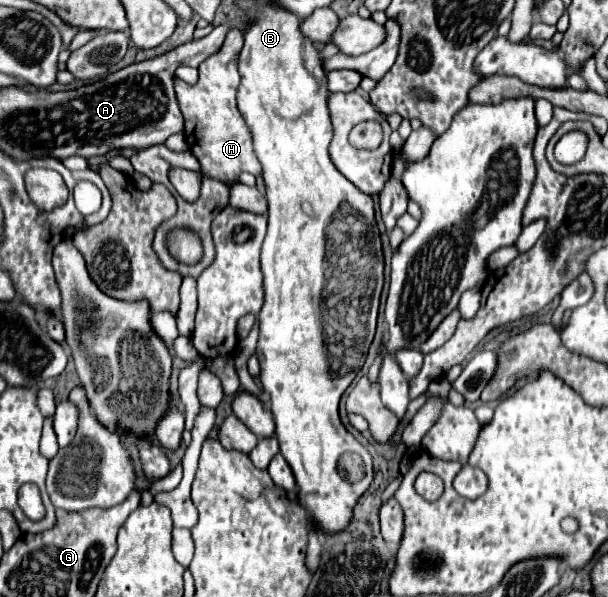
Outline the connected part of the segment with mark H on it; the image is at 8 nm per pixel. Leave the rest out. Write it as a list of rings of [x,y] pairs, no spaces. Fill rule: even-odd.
[[[230,28],[222,48],[200,64],[200,68],[198,68],[200,78],[194,86],[188,86],[186,82],[182,82],[178,78],[174,80],[178,104],[184,114],[186,126],[196,126],[190,132],[186,132],[186,128],[184,128],[184,136],[186,136],[186,142],[188,142],[192,154],[198,156],[200,170],[192,172],[192,170],[172,168],[168,172],[168,178],[170,178],[172,186],[176,188],[176,192],[188,202],[198,198],[202,176],[212,176],[226,184],[232,184],[234,180],[238,180],[238,176],[242,172],[250,172],[256,178],[262,176],[262,166],[252,150],[250,130],[248,130],[242,114],[236,108],[236,90],[240,84],[236,66],[238,66],[238,56],[240,56],[242,44],[244,44],[242,32],[238,28]]]

